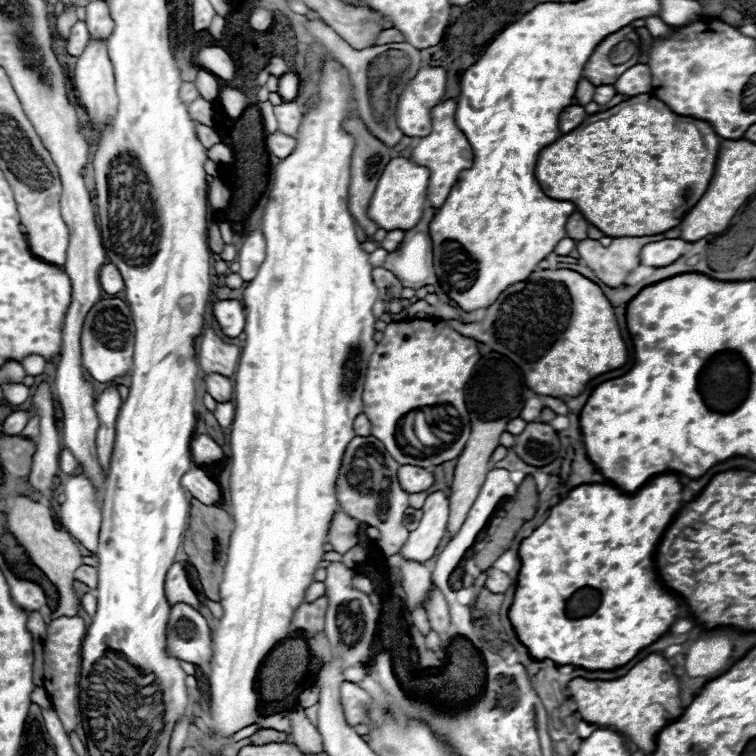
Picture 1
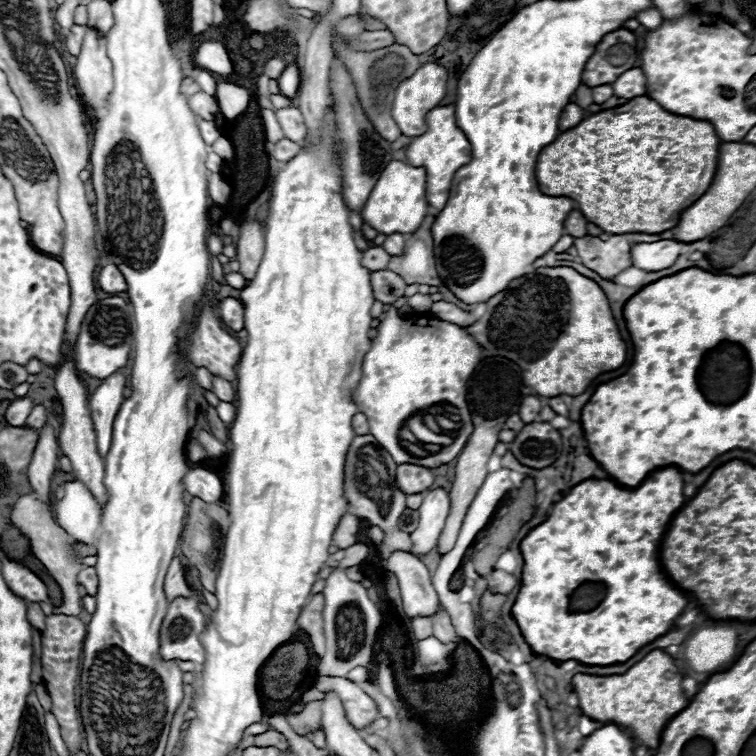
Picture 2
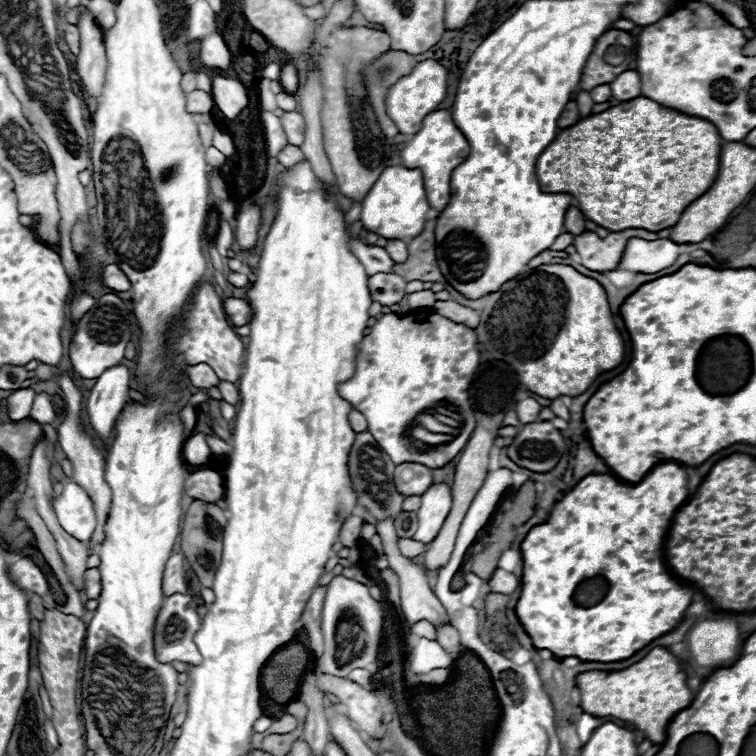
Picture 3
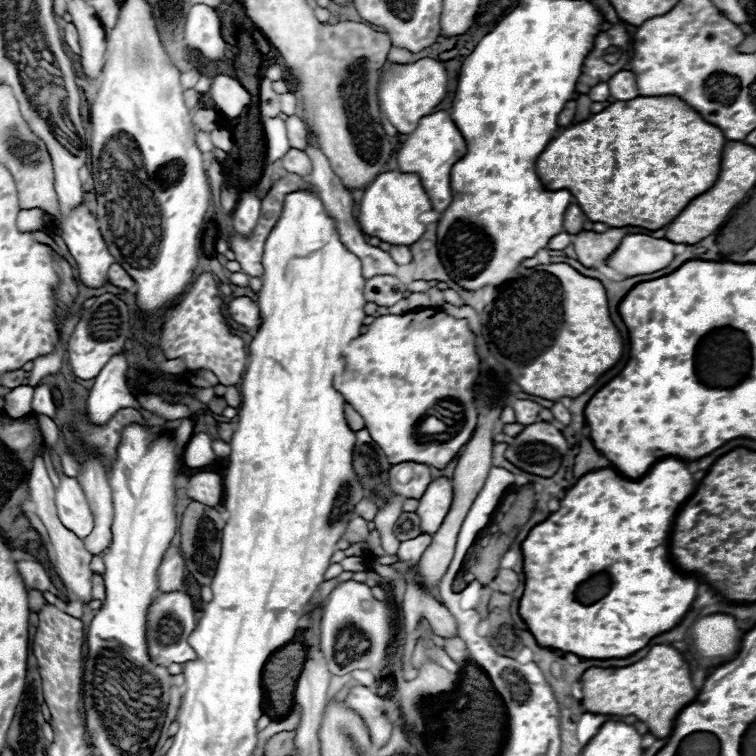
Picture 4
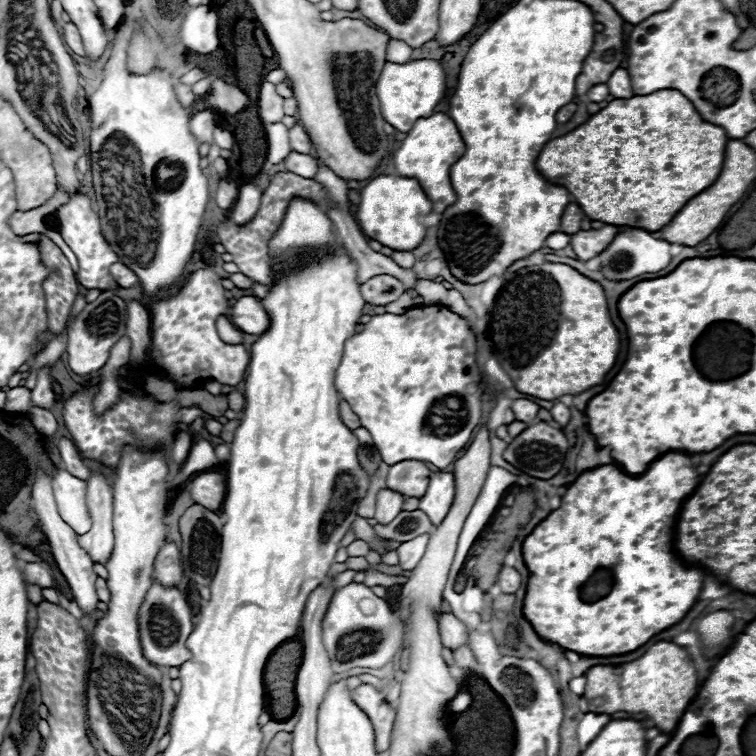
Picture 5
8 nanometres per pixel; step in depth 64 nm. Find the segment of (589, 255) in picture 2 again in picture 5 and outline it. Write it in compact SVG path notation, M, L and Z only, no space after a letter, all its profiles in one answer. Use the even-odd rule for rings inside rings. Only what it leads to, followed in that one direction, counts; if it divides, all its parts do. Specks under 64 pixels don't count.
M604 226L600 230L580 230L570 236L570 244L578 256L578 260L590 260L600 254L620 232L616 226Z

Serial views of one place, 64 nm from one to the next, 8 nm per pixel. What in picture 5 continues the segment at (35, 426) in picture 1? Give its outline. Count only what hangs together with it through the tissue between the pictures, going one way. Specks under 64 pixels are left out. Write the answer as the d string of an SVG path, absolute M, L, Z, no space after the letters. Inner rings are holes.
M44 366L36 374L36 386L32 388L32 402L40 408L50 410L54 402L54 392L52 392L52 378L50 378L52 366Z

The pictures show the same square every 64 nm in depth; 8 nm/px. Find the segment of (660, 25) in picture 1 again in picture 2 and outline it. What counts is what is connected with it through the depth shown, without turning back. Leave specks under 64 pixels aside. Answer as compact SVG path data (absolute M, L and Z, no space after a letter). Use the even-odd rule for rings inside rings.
M648 8L648 10L642 10L642 12L638 12L634 18L636 18L636 20L644 26L644 28L648 28L648 30L658 28L658 26L660 26L660 22L664 20L658 8Z

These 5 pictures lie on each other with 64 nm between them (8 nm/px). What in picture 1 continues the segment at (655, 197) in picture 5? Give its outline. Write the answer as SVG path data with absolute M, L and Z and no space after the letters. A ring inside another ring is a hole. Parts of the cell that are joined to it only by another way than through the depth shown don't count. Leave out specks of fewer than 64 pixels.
M638 94L632 96L630 100L598 112L598 114L590 114L576 130L570 130L568 134L562 134L556 142L552 142L550 146L546 146L540 156L538 156L538 164L536 164L536 180L542 188L542 192L550 198L556 200L570 200L576 204L576 208L582 212L582 216L594 224L598 230L602 230L606 236L652 236L652 234L662 234L674 226L678 226L684 218L684 214L704 196L712 174L714 174L714 166L716 166L716 156L718 156L718 144L720 144L720 136L714 132L714 128L704 122L704 120L696 120L690 116L680 116L674 114L666 104L662 104L660 100L656 100L652 94Z

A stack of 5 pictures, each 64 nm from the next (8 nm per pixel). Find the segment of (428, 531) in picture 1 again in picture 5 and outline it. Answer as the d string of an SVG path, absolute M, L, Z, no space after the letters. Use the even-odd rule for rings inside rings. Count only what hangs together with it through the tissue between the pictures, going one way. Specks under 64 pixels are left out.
M432 472L426 494L420 498L420 510L428 514L430 522L438 526L448 514L454 500L454 474L452 472Z

